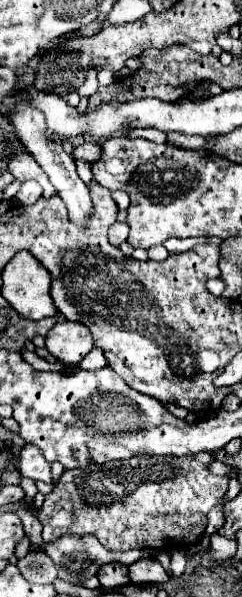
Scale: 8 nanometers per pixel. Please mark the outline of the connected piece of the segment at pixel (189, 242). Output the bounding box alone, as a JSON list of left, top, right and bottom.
[163,238,196,253]

